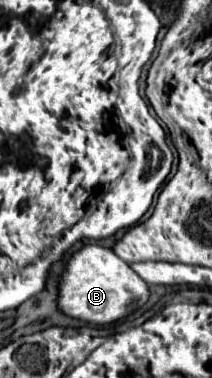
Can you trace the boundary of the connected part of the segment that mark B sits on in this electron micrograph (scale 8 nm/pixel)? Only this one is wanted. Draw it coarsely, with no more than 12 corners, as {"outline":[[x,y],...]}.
{"outline":[[89,243],[65,261],[57,307],[107,325],[149,299],[111,249]]}

